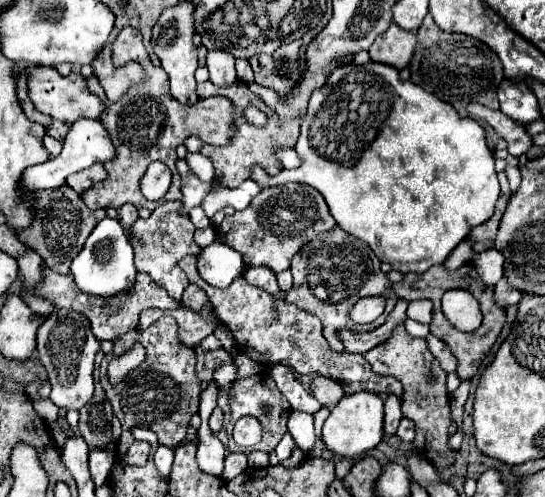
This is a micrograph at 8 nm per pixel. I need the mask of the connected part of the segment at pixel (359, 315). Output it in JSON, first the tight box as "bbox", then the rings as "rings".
{"bbox":[351,298,377,324],"rings":[[[361,298],[361,302],[357,302],[357,306],[353,306],[351,310],[351,316],[353,316],[353,322],[357,324],[367,324],[367,322],[373,322],[373,302],[377,302],[377,298]]]}

